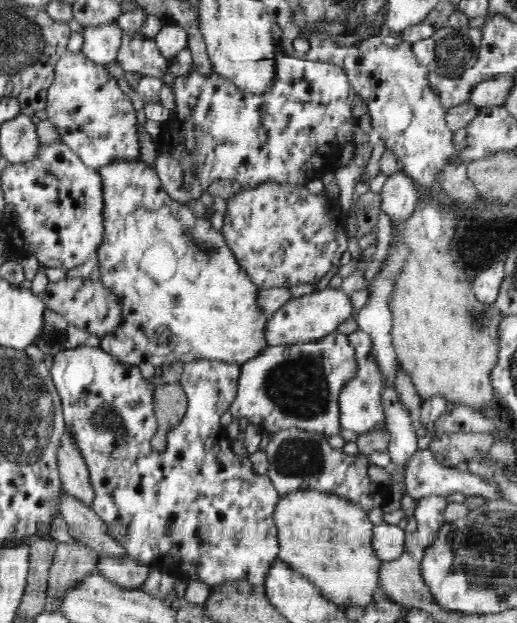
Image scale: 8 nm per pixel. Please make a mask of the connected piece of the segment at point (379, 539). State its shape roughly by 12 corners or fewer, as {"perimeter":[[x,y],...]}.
{"perimeter":[[381,523],[373,529],[375,554],[384,562],[399,559],[405,529]]}

